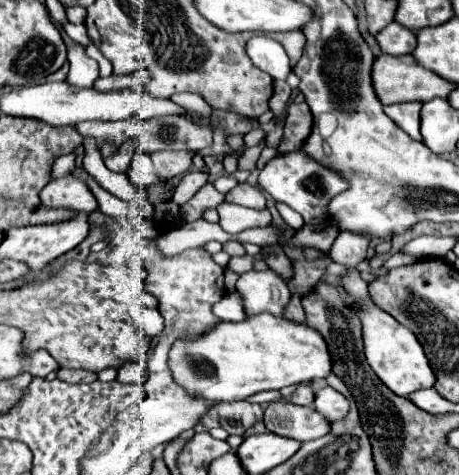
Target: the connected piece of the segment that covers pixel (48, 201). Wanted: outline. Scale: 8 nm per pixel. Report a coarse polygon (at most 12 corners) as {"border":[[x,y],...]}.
{"border":[[73,173],[41,189],[45,207],[93,213],[97,199]]}

